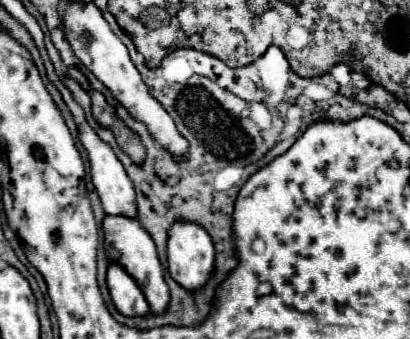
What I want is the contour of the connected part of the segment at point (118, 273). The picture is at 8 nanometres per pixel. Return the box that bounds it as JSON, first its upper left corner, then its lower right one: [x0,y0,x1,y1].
[107,264,149,316]

